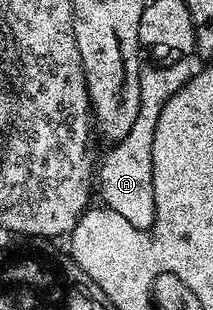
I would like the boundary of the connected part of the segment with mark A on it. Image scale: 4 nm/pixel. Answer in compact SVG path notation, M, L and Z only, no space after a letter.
M177 57L172 60L166 67L153 67L142 70L141 80L139 81L139 89L141 90L141 108L139 115L135 117L135 123L131 125L131 131L127 133L127 137L116 140L112 144L113 147L106 155L105 160L99 163L99 195L101 191L101 199L122 219L122 224L133 227L137 231L147 231L152 227L155 221L155 185L153 184L153 174L151 173L151 145L155 137L155 125L159 121L159 113L163 109L163 105L170 97L179 90L183 84L193 78L195 67L189 64L190 60L185 57Z

